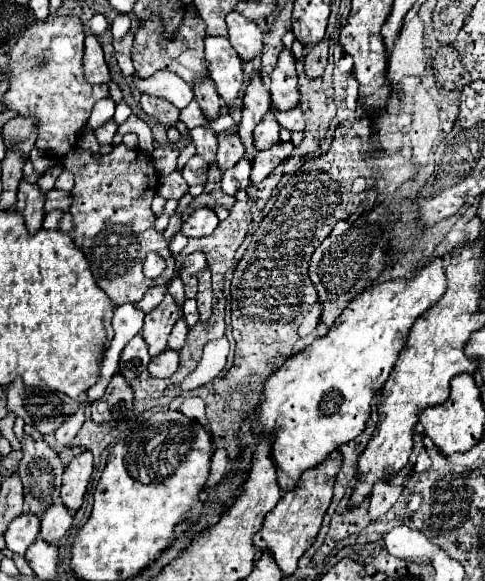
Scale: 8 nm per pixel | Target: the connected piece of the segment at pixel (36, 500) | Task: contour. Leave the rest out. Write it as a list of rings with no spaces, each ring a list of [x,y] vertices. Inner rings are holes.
[[[31,435],[21,439],[23,459],[19,461],[19,477],[25,487],[25,501],[31,513],[39,515],[53,503],[61,503],[59,487],[63,463],[47,441],[35,441]]]

